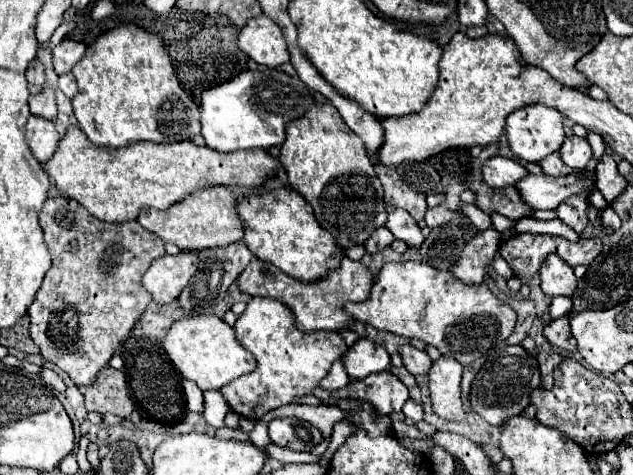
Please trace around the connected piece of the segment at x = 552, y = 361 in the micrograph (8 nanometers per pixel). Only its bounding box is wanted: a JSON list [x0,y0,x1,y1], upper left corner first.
[537,352,561,390]

